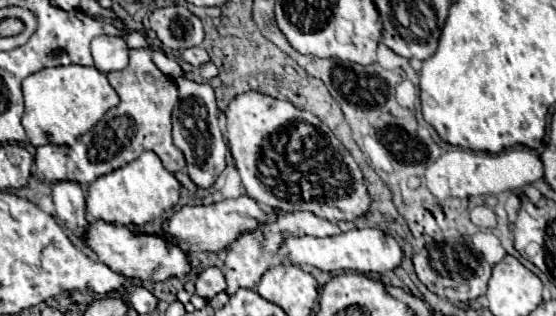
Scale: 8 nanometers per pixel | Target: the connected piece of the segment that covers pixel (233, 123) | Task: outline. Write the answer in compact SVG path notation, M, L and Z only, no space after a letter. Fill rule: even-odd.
M249 91L235 97L229 103L225 117L231 155L243 179L247 195L253 197L257 203L281 209L285 213L309 211L327 221L355 221L357 217L363 217L371 211L373 199L367 191L359 165L355 163L353 155L339 143L333 131L325 123L321 123L313 113L301 111L289 101Z

